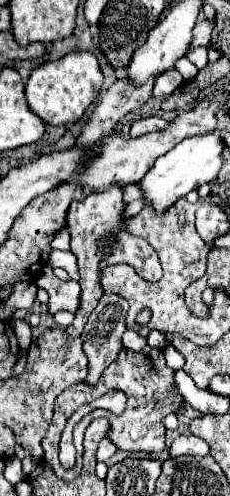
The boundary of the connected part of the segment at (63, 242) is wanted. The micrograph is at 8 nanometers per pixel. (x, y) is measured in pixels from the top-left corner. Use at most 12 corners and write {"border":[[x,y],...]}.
{"border":[[66,229],[58,231],[52,249],[70,251],[70,235]]}

